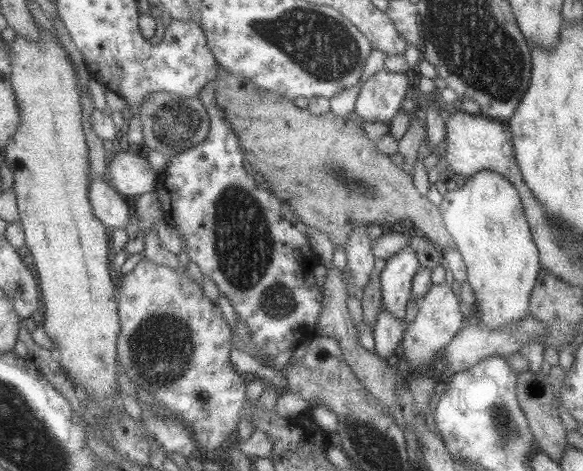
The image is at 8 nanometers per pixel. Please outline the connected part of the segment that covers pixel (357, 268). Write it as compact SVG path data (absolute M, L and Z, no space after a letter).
M367 225L355 227L349 237L349 245L345 248L346 261L349 271L353 275L352 282L355 283L359 292L369 283L376 258L372 253L371 239L368 237L367 228Z

